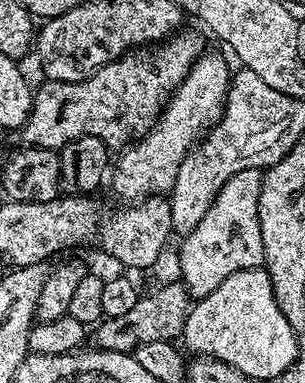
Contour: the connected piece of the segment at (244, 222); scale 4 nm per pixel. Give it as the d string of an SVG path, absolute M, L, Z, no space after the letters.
M249 168L232 174L232 178L228 178L220 188L220 194L216 194L212 206L208 206L208 214L200 218L200 226L181 237L182 249L178 252L178 268L182 271L180 280L195 301L212 294L224 278L232 278L232 274L240 270L263 267L266 255L258 217L263 175L261 168Z

